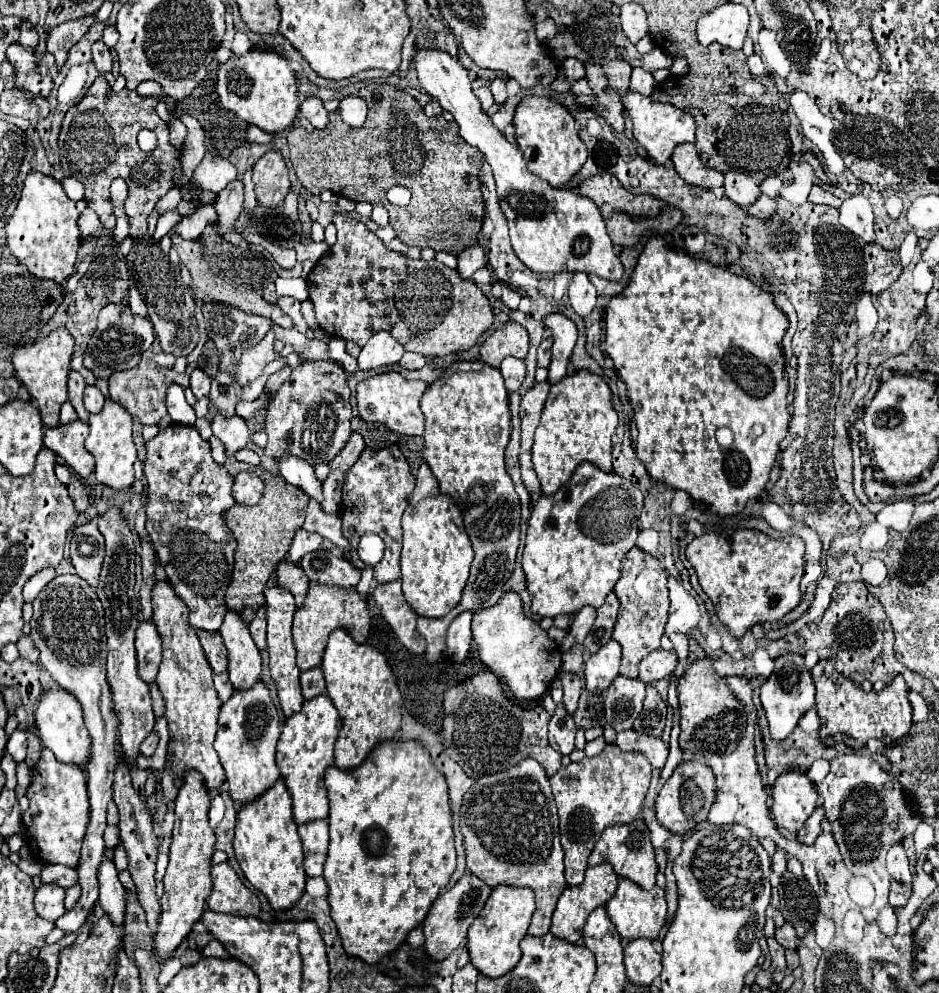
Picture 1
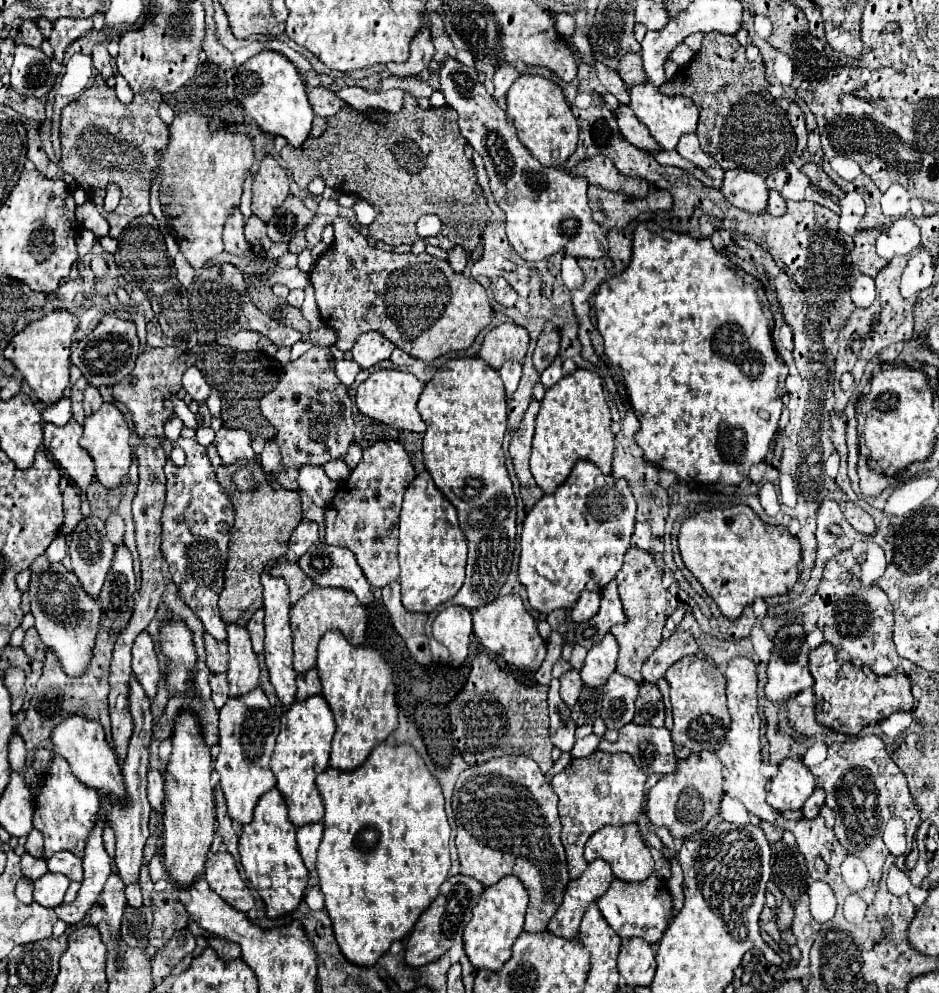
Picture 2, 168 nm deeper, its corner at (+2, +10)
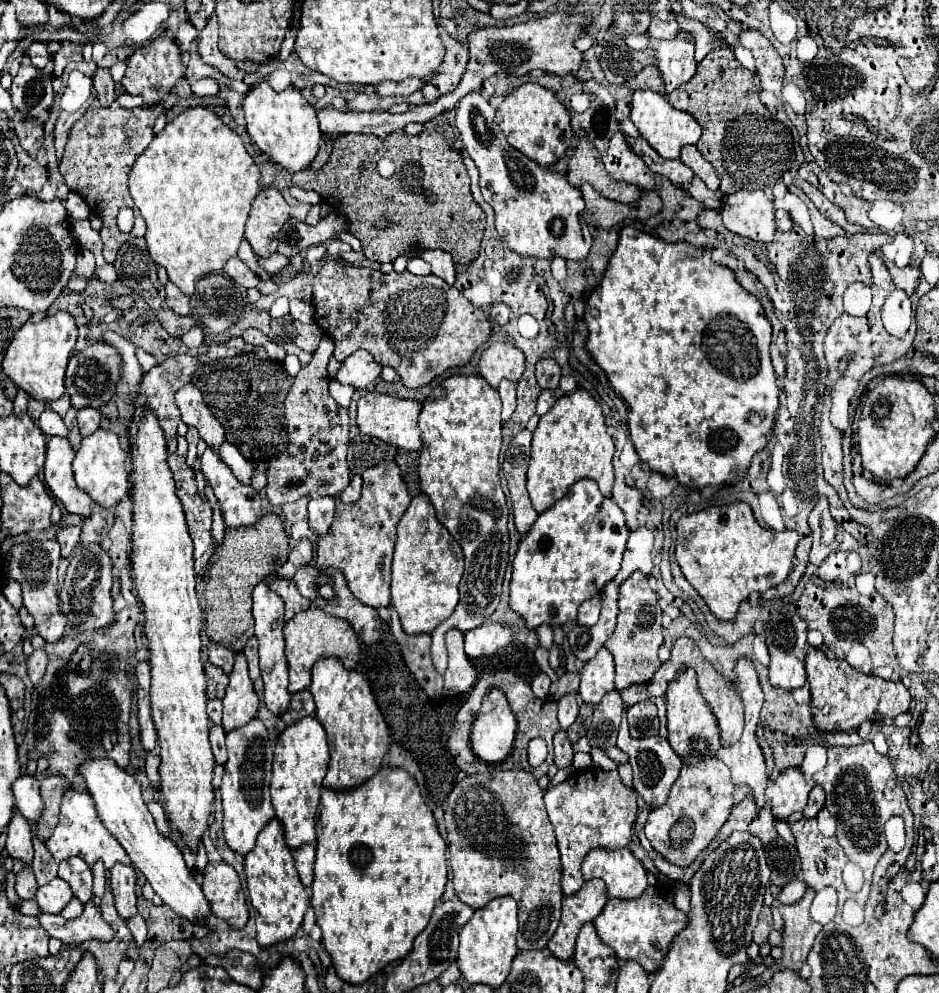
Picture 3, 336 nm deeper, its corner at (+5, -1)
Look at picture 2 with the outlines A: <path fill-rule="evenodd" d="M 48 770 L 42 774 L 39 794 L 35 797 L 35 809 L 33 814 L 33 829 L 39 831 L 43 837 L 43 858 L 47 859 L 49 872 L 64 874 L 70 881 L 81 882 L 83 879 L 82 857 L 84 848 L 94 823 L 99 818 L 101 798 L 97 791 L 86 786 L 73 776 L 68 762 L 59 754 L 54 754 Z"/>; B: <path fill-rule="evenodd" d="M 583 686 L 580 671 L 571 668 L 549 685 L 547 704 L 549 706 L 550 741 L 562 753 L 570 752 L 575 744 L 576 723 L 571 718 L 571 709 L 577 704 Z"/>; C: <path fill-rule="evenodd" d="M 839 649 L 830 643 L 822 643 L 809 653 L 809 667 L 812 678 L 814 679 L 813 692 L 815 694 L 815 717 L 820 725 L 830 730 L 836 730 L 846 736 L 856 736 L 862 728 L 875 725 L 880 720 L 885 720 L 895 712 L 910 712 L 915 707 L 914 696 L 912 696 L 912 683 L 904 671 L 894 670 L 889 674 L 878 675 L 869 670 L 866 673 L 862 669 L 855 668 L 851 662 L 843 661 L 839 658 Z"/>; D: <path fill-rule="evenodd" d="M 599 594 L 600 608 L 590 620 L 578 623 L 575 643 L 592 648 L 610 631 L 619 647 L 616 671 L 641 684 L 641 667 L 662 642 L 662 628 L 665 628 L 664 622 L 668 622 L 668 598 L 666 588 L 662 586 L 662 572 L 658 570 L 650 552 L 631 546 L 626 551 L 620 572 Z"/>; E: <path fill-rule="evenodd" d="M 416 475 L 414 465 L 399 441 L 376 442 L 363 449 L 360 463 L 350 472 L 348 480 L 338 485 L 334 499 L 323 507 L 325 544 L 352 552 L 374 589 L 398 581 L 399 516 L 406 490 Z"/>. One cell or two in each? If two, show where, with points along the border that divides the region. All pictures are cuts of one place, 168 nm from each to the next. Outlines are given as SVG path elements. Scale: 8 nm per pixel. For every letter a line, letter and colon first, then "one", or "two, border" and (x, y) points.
A: two, border (81, 858), (71, 851), (61, 850), (56, 851), (47, 859)
B: two, border (559, 679), (558, 693), (570, 709)
C: one
D: two, border (615, 578), (624, 621), (616, 623), (610, 630)
E: one

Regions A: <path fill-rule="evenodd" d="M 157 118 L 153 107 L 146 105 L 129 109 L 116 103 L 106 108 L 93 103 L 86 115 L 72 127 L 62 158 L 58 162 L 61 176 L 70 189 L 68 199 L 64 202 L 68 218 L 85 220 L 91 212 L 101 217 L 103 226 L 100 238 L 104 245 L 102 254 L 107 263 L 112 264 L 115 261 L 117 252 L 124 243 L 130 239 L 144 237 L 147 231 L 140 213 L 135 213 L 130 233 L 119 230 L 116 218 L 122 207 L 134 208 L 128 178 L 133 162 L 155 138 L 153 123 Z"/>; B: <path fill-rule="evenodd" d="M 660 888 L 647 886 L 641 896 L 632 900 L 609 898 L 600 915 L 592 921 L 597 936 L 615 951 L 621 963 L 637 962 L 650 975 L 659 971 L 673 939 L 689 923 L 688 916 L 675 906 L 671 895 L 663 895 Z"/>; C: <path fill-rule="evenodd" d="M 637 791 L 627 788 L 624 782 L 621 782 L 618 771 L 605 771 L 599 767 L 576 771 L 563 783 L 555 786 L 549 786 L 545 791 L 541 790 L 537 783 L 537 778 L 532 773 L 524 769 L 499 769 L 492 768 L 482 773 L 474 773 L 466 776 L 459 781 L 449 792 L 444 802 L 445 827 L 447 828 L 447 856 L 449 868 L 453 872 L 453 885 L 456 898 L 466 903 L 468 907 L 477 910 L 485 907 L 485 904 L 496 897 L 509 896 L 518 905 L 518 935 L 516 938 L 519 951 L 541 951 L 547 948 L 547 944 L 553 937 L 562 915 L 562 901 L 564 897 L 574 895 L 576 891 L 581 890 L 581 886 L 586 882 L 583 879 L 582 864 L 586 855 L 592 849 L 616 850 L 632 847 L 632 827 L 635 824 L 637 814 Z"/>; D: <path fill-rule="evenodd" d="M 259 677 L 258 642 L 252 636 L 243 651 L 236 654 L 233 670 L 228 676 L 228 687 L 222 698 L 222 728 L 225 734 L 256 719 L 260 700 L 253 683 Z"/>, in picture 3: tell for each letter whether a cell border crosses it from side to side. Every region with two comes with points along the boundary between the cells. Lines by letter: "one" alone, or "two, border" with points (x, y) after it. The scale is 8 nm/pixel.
A: two, border (70, 191), (76, 192), (91, 211)
B: one
C: two, border (544, 791), (544, 806), (547, 818), (552, 825), (559, 854), (560, 890), (564, 896)
D: two, border (242, 651), (246, 661), (247, 674), (253, 681)

